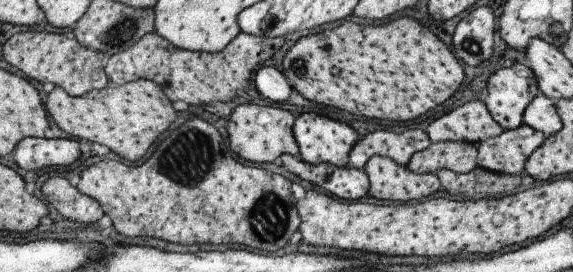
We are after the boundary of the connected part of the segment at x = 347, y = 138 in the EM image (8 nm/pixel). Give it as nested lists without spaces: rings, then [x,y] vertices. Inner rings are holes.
[[[314,112],[296,118],[293,135],[300,149],[299,158],[311,165],[328,163],[337,167],[348,167],[350,151],[358,141],[356,131],[346,123],[318,116]]]

